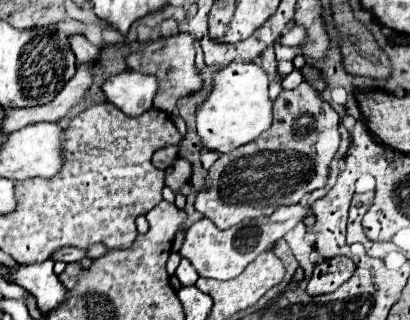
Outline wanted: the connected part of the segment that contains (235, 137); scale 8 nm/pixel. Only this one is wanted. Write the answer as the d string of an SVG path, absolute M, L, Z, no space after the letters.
M231 62L229 66L213 74L209 96L197 106L197 134L205 150L231 152L233 148L245 146L255 140L261 132L271 126L273 102L267 94L269 76L259 64L253 62Z

